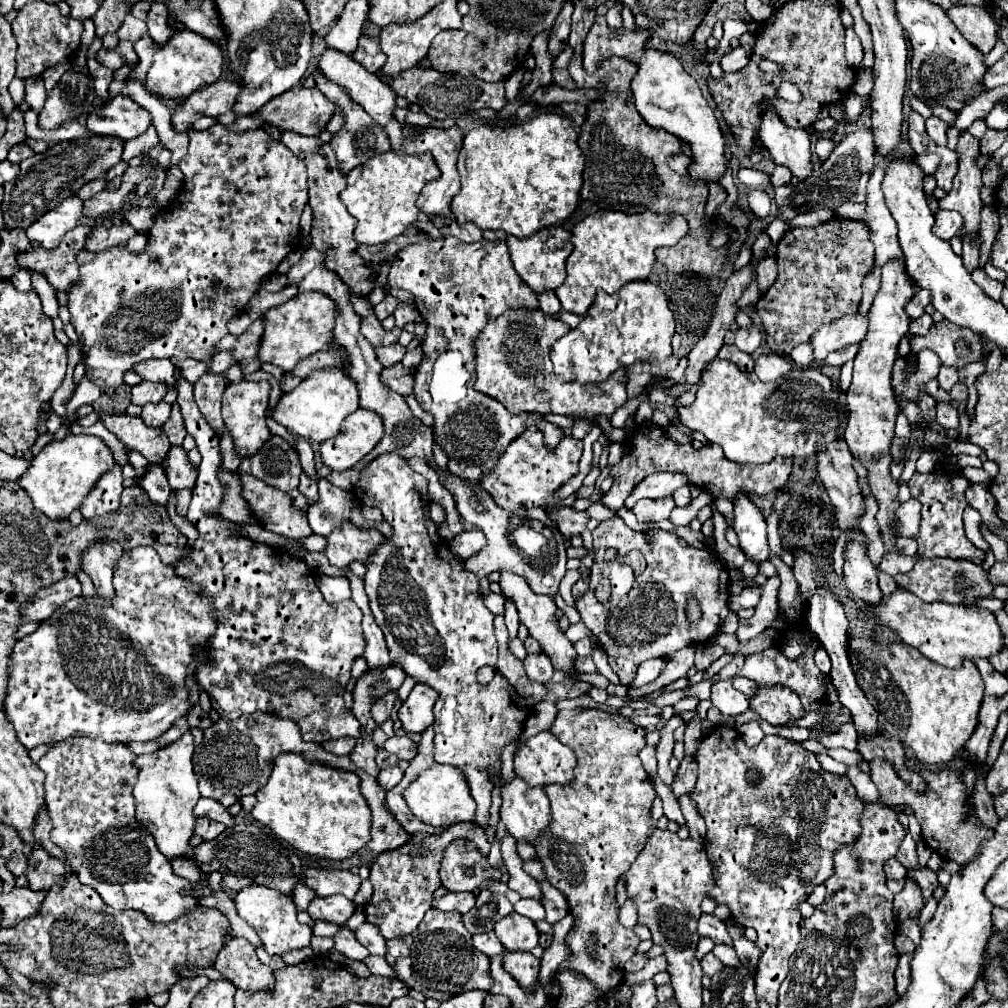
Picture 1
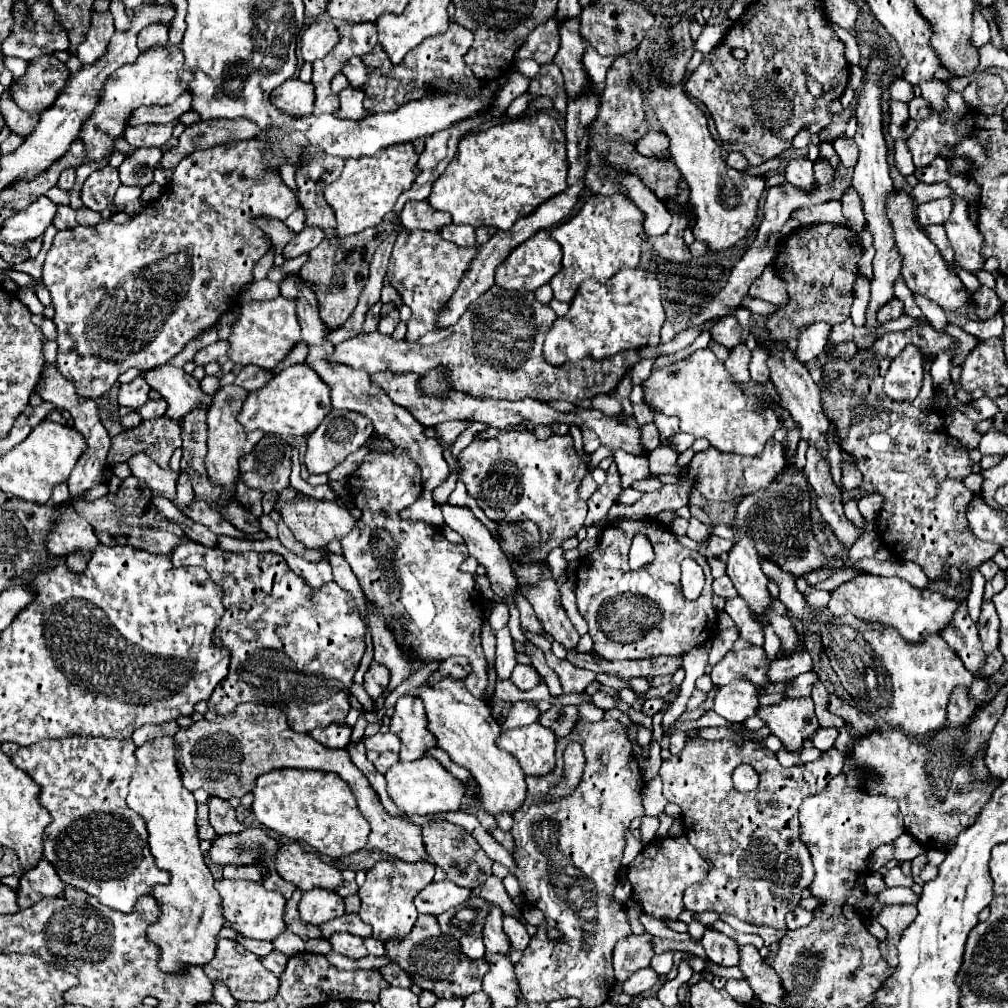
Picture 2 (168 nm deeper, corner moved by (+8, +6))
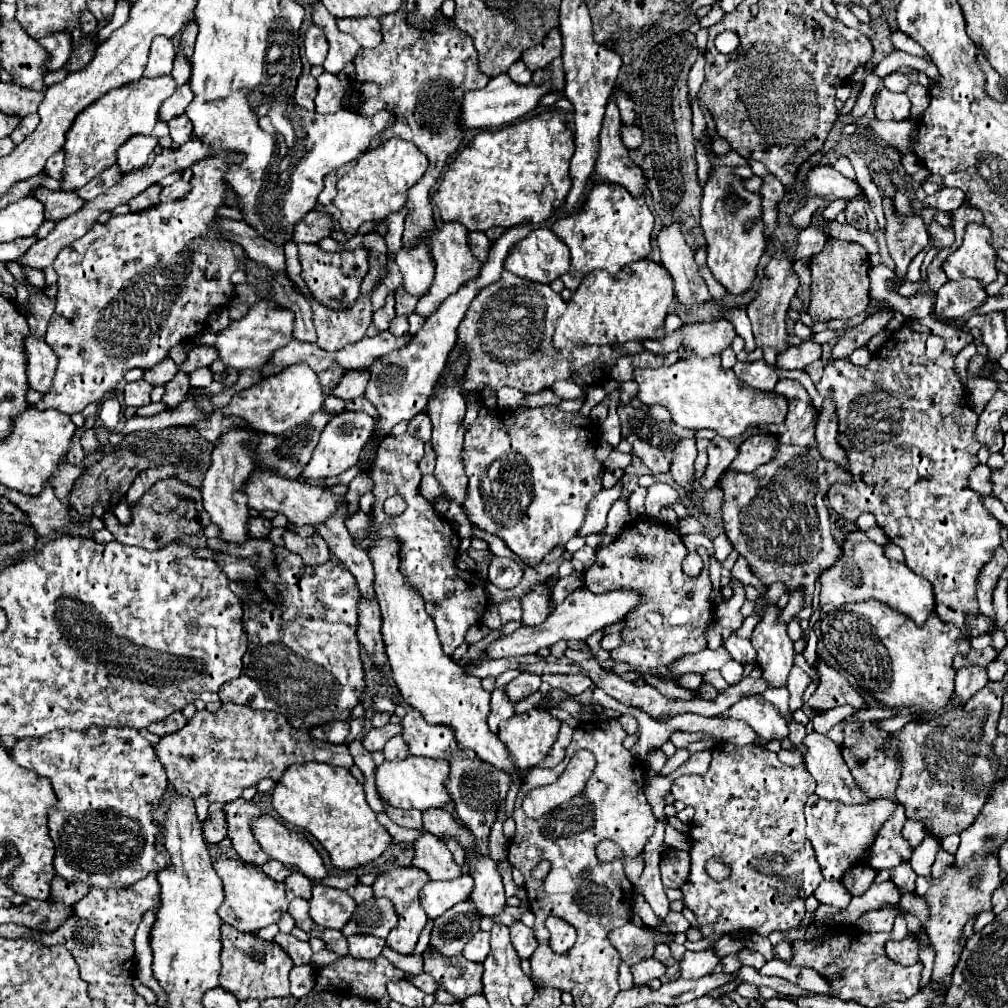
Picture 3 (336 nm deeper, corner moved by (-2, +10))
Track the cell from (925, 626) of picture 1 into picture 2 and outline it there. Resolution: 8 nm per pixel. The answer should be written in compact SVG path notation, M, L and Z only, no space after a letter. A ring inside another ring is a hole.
M862 574L854 580L844 582L840 588L832 592L832 598L828 602L828 610L834 616L854 614L862 622L876 622L882 626L890 626L898 630L898 634L910 644L920 644L928 636L940 634L944 628L952 626L952 618L958 606L960 604L956 600L932 590L914 588L902 578L896 578L896 576L884 578L874 574Z

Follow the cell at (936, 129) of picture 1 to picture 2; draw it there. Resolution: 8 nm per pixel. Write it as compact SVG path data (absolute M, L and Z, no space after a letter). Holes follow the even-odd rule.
M916 96L914 100L910 100L908 102L908 108L910 108L910 118L912 120L926 120L932 114L928 102L924 98L920 98L920 96Z

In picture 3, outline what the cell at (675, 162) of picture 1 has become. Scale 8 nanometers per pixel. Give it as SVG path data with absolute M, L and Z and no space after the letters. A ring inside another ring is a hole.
M624 126L622 128L622 142L626 148L634 150L636 146L640 146L640 138L642 138L642 132L638 126Z

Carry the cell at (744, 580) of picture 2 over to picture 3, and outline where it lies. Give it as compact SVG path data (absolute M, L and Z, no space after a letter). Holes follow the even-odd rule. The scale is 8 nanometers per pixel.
M776 604L774 606L768 606L764 610L762 622L754 628L754 632L750 636L750 642L756 648L756 664L760 666L762 678L768 682L770 688L782 688L782 686L786 686L786 678L788 678L788 674L792 670L792 664L794 664L792 640L786 634L786 624L778 624L776 622L778 614L780 614L780 610L776 608Z

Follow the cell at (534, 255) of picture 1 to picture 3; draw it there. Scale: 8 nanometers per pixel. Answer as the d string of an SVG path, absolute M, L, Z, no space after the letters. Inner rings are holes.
M540 226L516 242L504 260L506 270L540 284L560 278L568 266L570 250L548 226Z

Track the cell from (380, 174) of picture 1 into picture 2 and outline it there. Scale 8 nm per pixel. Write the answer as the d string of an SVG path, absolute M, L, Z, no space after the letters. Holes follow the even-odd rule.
M412 142L406 144L394 144L386 150L366 156L366 158L348 158L342 176L328 184L324 190L326 202L334 208L336 220L338 220L338 236L346 238L352 234L360 234L366 228L374 228L382 224L384 216L394 210L396 200L404 190L408 190L416 176L420 174L418 168L418 152L414 150Z

